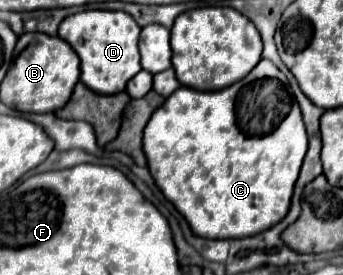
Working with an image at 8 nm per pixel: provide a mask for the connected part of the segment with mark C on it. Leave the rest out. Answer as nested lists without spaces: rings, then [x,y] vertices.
[[[263,58],[243,80],[229,88],[217,92],[199,92],[185,86],[177,88],[177,92],[173,92],[173,96],[169,96],[147,122],[143,132],[143,152],[149,172],[163,196],[189,222],[195,236],[209,240],[247,238],[275,226],[285,218],[291,204],[293,186],[307,152],[307,132],[301,110],[297,104],[291,108],[285,88],[285,74],[279,72],[271,60]]]

